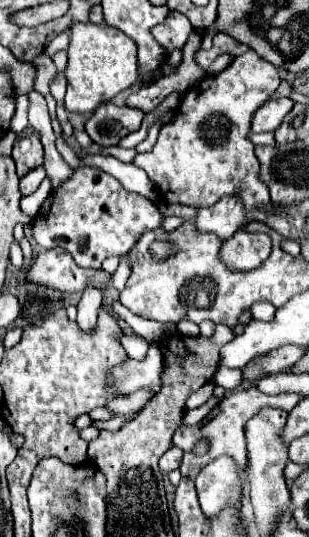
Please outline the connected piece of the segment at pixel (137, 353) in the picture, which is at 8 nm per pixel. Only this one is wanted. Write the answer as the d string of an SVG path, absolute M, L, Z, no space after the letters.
M122 333L120 335L120 345L126 349L128 357L138 359L138 361L144 359L144 355L146 355L146 351L150 347L148 339L144 339L144 337L136 335L136 333Z

